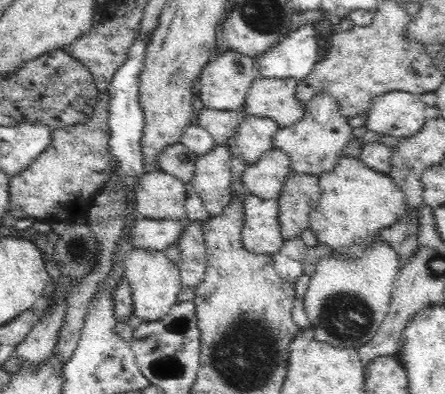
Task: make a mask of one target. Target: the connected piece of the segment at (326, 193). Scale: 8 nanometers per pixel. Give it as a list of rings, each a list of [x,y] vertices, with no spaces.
[[[341,156],[331,171],[322,173],[317,178],[321,195],[311,210],[309,227],[315,233],[318,243],[326,245],[335,253],[358,253],[365,245],[373,242],[380,231],[399,221],[409,210],[402,190],[388,174],[371,169],[369,165],[359,162],[357,157]]]

